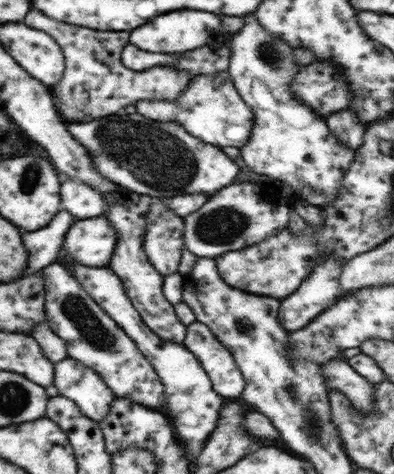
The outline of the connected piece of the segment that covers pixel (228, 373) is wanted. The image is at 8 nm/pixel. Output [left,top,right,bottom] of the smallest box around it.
[181,320,245,398]

